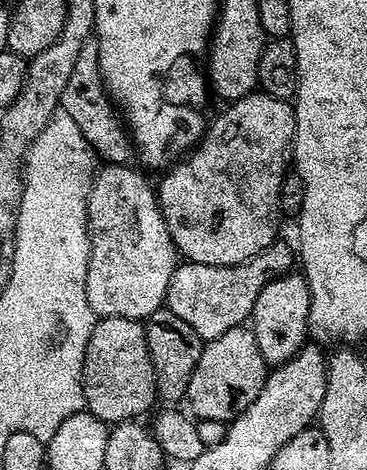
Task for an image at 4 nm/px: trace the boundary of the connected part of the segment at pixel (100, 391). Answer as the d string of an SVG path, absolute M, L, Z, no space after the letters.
M100 318L84 353L84 405L105 424L139 419L158 402L154 364L146 344L144 322L135 318Z

